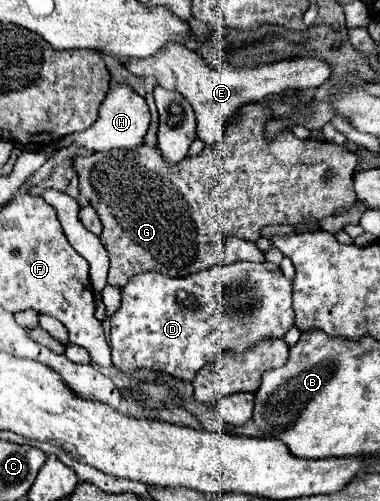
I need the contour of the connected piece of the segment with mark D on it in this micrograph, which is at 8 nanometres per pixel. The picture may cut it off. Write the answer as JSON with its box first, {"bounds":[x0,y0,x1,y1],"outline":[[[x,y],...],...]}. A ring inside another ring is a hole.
{"bounds":[110,263,295,381],"outline":[[[236,263],[216,265],[210,271],[196,273],[192,277],[164,277],[160,273],[140,273],[128,281],[122,289],[122,307],[110,319],[110,347],[112,363],[122,371],[134,371],[138,367],[170,373],[184,381],[194,381],[194,375],[206,365],[220,359],[228,349],[244,351],[260,339],[284,337],[295,325],[292,308],[292,281],[285,278],[279,266],[272,263]]]}

